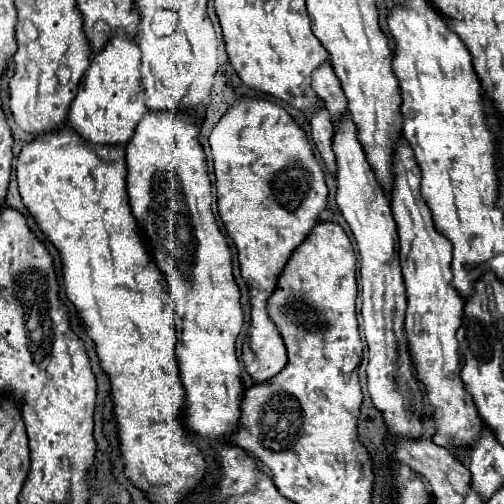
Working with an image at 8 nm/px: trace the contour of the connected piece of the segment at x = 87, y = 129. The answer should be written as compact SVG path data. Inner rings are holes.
M122 32L114 36L104 46L104 50L96 54L96 58L92 58L70 106L68 126L92 144L118 146L132 138L136 124L146 112L148 108L144 104L144 88L140 82L140 50L138 44Z

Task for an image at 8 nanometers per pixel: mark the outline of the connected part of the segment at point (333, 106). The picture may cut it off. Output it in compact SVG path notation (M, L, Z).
M330 62L322 64L312 74L312 88L326 102L326 110L332 114L332 122L338 126L342 122L342 116L348 112L348 102Z

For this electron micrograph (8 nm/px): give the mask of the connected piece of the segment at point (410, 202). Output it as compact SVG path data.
M406 140L398 144L394 152L394 190L392 190L392 212L398 224L400 236L400 264L406 284L406 338L408 350L412 356L412 364L416 370L416 378L424 386L426 398L434 408L432 420L436 424L436 432L432 436L436 446L444 446L450 452L458 448L470 448L472 440L480 436L480 424L484 424L478 416L478 410L472 402L470 392L464 388L460 378L462 358L460 346L456 340L456 332L462 324L464 300L452 288L452 244L436 232L430 210L420 196L420 168L416 166L412 148Z

